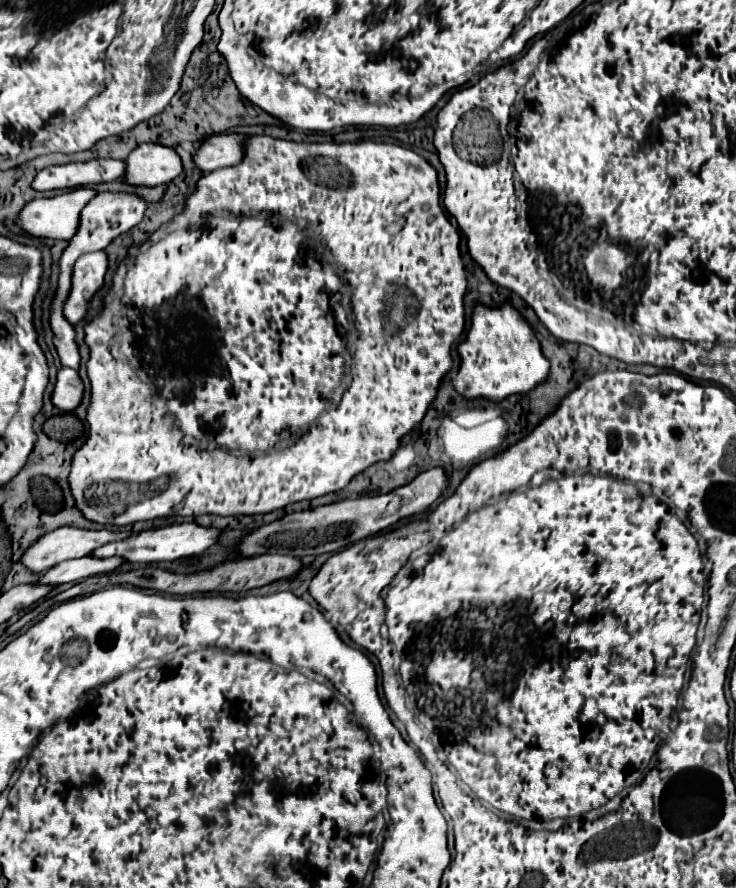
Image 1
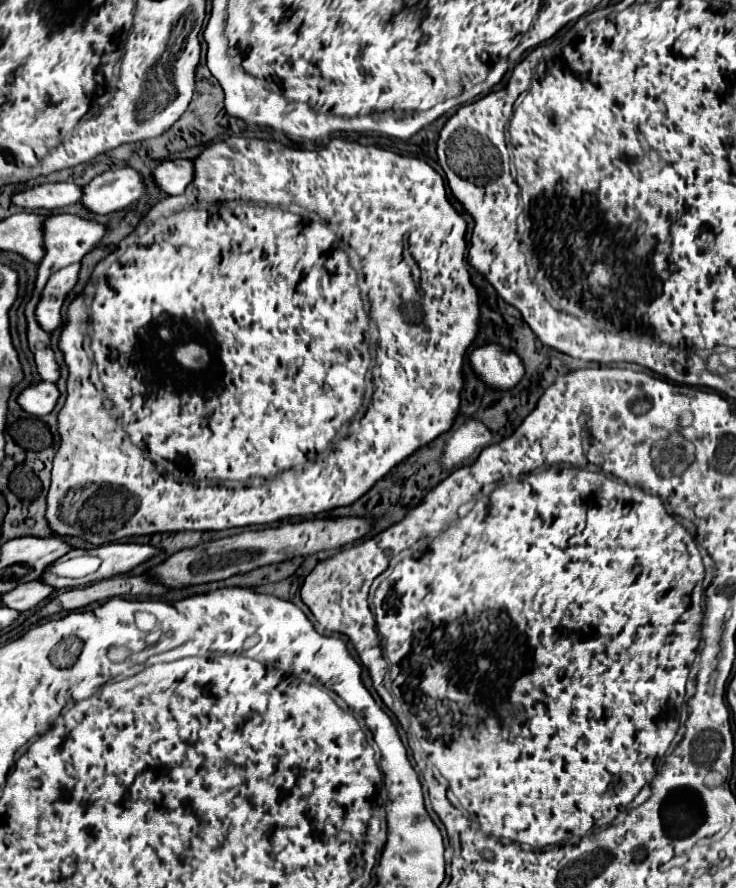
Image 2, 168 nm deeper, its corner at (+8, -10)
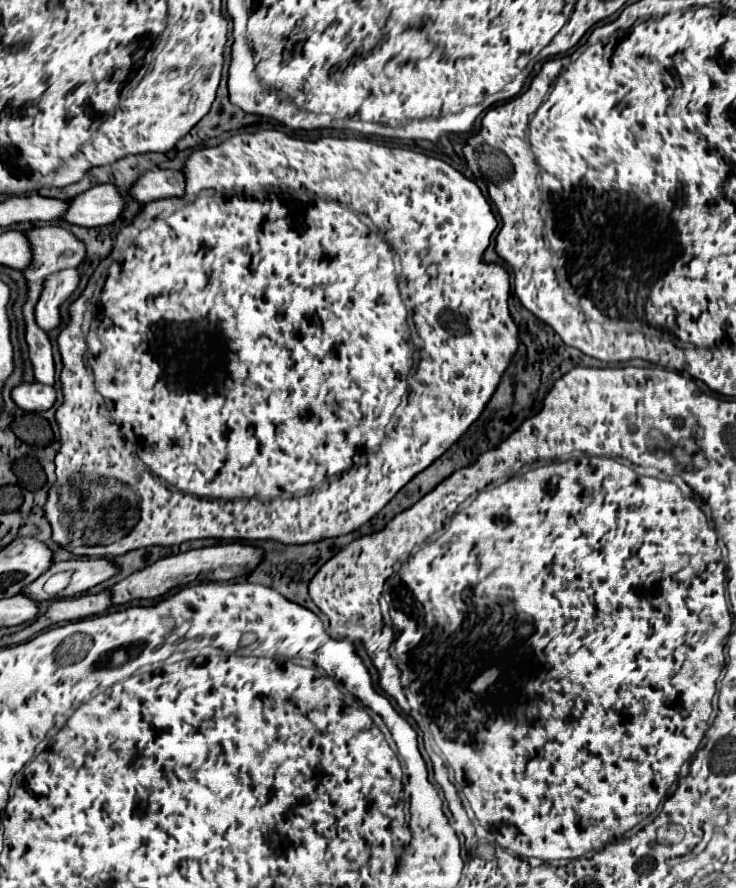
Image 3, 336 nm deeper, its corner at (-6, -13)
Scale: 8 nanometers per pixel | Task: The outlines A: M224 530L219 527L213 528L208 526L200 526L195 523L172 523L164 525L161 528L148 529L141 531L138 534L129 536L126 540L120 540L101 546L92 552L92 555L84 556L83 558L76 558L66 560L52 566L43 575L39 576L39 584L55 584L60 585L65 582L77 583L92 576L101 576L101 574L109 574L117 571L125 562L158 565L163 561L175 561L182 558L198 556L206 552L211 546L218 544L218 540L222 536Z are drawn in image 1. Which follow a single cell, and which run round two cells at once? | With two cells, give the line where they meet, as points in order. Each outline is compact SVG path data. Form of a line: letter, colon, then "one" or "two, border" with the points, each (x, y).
A: two, border (92, 555), (98, 558), (119, 555), (127, 561)

